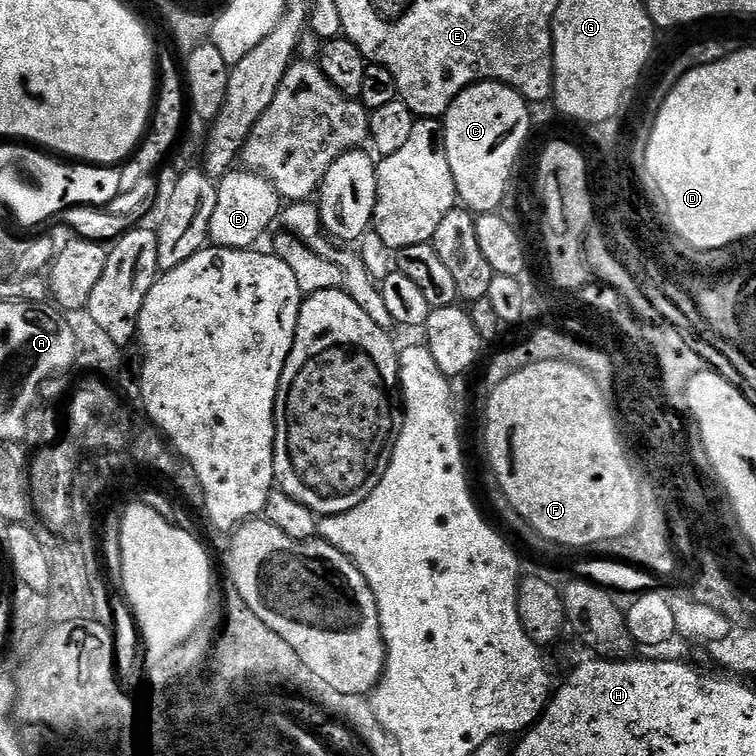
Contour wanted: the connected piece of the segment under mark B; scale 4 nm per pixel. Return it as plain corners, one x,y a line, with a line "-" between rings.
233,170
219,177
216,185
218,202
210,217
209,241
217,248
251,249
255,240
264,236
264,231
280,219
282,201
275,186
266,177
247,170

